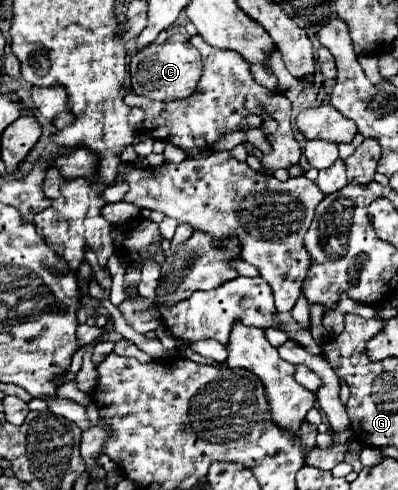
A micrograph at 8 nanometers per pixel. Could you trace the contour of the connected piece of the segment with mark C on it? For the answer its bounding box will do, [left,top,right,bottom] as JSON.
[130,33,202,101]

